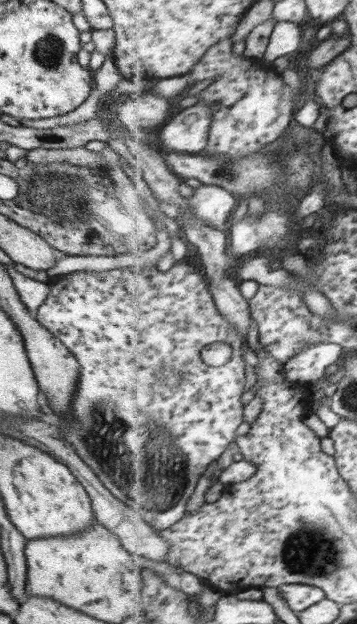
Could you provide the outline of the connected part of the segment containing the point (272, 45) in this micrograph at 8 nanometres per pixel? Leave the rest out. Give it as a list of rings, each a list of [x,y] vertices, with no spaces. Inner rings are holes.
[[[278,21],[262,60],[266,65],[272,65],[278,58],[298,50],[301,42],[302,31],[300,32],[299,23]]]

